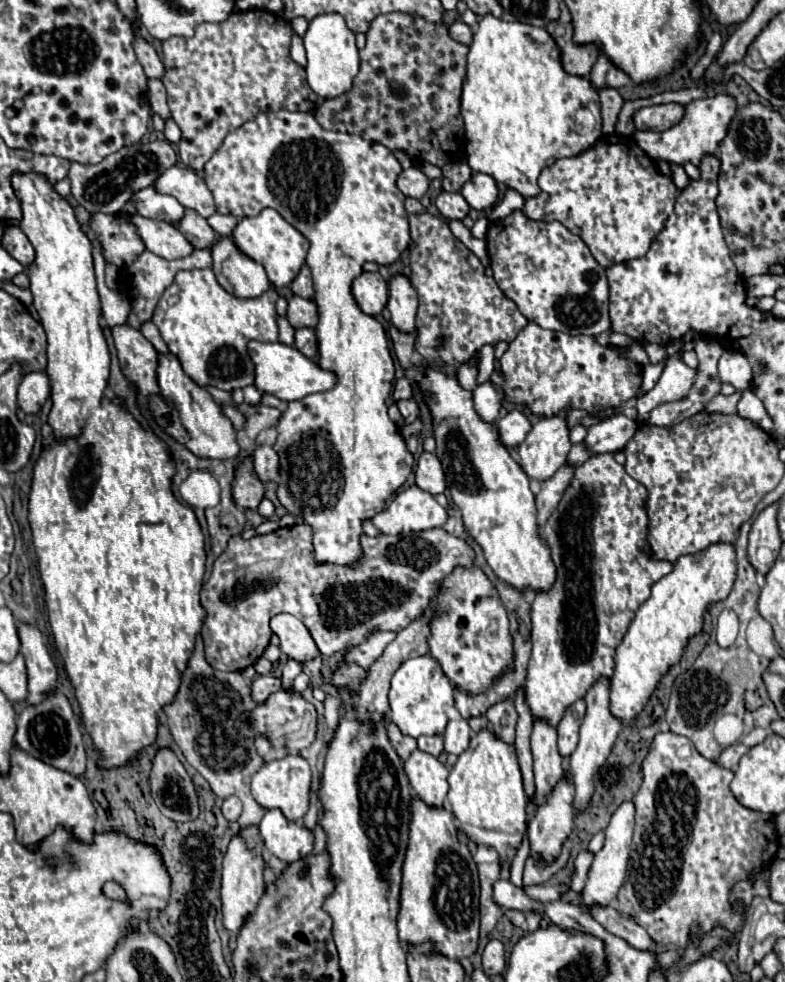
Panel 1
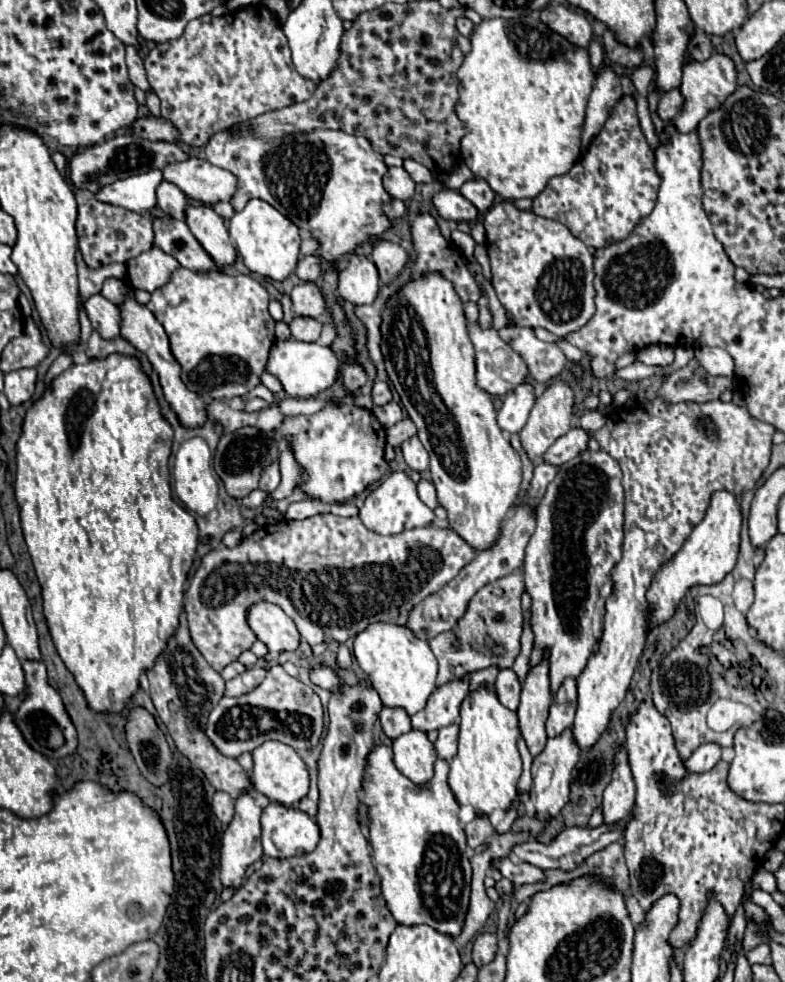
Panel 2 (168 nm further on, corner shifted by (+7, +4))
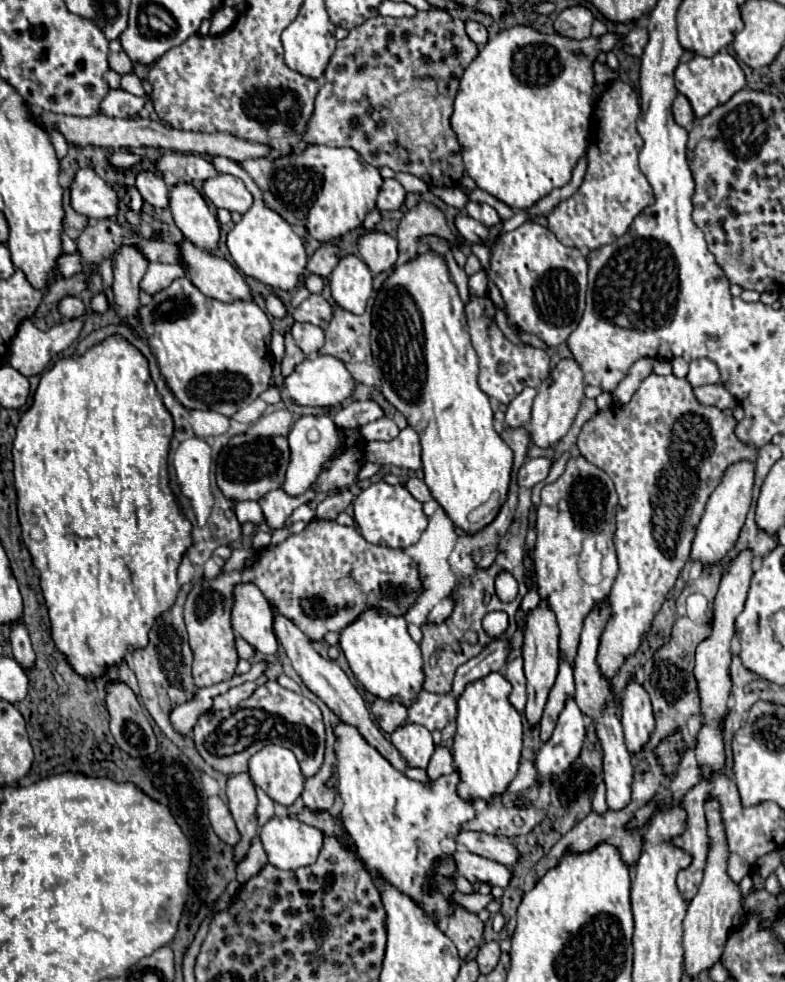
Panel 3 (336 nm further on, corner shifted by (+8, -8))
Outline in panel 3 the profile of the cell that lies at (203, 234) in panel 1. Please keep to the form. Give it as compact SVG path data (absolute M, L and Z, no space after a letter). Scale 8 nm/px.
M138 172L136 188L140 190L142 198L152 206L156 208L168 206L168 186L156 172Z

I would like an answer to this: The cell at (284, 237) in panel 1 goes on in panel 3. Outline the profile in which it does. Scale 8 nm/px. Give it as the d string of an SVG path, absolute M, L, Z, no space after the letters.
M216 156L212 160L212 164L220 172L226 172L226 174L242 178L244 184L246 184L246 188L254 196L252 208L228 232L228 242L226 244L228 244L228 250L230 250L236 266L240 268L242 274L252 276L252 278L260 280L266 286L280 288L280 290L294 290L296 284L298 284L298 278L302 276L302 272L306 268L306 260L308 260L302 238L292 230L292 226L278 212L274 212L274 210L270 210L266 206L266 202L262 200L262 192L256 186L256 182L234 160L228 160L224 156Z

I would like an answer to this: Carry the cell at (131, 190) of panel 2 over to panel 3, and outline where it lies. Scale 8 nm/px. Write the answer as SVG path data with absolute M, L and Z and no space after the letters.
M78 170L70 184L70 206L86 218L110 218L118 212L116 190L94 170Z

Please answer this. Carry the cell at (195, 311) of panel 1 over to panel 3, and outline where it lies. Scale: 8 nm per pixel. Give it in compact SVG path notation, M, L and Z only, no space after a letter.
M188 276L174 280L168 288L156 292L150 304L138 310L142 330L148 336L148 344L156 354L156 362L166 386L174 392L178 402L190 410L212 410L224 416L236 414L242 406L254 402L270 384L274 358L270 356L272 326L254 302L224 304L220 300L204 296Z

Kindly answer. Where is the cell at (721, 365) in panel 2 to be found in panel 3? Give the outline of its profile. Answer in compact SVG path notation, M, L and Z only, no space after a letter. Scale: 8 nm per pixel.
M698 358L698 360L690 362L686 380L692 384L692 388L716 384L720 380L720 372L718 372L718 366L714 362L710 362L708 358Z

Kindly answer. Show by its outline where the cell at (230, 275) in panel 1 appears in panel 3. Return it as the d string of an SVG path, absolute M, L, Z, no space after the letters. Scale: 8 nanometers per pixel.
M192 184L170 186L170 210L184 238L202 250L214 250L220 240L218 218Z

